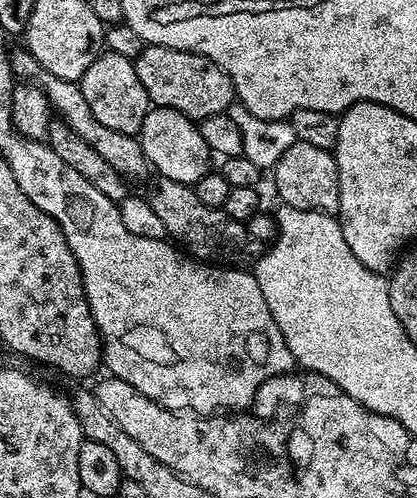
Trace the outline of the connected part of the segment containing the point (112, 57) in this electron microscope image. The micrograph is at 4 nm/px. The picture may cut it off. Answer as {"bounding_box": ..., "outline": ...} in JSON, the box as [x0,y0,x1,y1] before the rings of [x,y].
{"bounding_box":[78,50,153,136],"outline":[[[104,50],[93,61],[93,65],[85,69],[78,84],[85,93],[89,113],[93,113],[93,117],[97,117],[101,125],[106,125],[109,129],[117,129],[117,133],[138,136],[141,125],[153,104],[145,93],[145,85],[141,85],[140,79],[137,78],[137,69],[132,60],[121,57],[121,53]]]}

